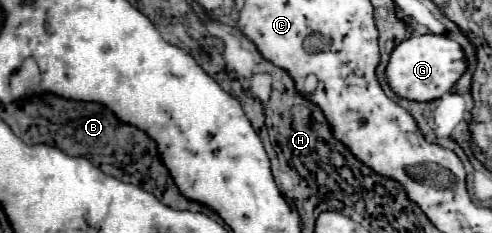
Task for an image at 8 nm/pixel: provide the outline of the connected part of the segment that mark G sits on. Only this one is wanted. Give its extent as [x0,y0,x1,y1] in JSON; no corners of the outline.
[386,35,468,101]

